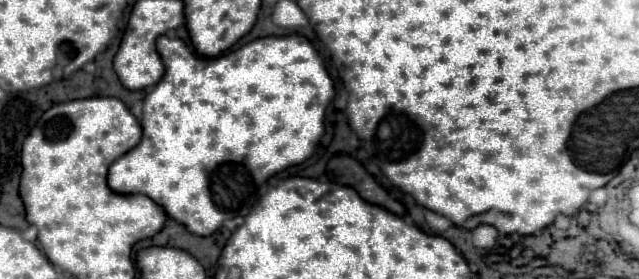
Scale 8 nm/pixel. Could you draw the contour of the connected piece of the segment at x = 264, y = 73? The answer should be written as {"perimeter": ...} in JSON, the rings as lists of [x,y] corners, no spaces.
{"perimeter":[[[297,33],[261,37],[219,57],[201,57],[181,39],[161,35],[157,51],[167,71],[143,101],[143,141],[109,167],[109,187],[115,193],[143,193],[191,233],[211,235],[225,219],[247,215],[269,177],[311,157],[325,133],[325,109],[335,87],[319,53]]]}

